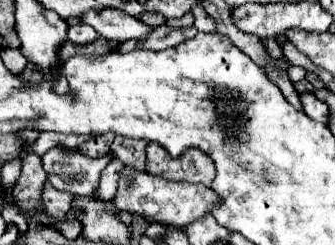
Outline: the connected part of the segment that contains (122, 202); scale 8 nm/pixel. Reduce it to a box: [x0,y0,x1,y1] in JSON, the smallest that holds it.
[115,167,221,229]

